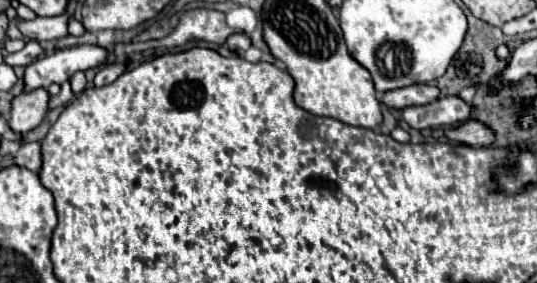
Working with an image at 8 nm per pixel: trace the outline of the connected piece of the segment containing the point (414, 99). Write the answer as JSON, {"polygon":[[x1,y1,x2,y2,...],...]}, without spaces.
{"polygon":[[412,84,398,90,388,90,382,94,382,104,394,110,404,110,408,106,424,106,438,98,440,90,432,84]]}

